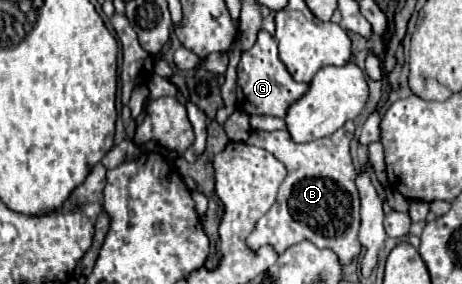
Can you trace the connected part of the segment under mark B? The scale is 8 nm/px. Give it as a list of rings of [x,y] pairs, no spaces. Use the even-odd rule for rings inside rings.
[[[348,120],[332,136],[298,144],[292,140],[290,132],[256,132],[252,130],[246,144],[260,146],[274,154],[288,170],[284,184],[278,190],[276,204],[266,216],[258,220],[258,228],[246,238],[252,252],[262,246],[272,246],[278,254],[286,248],[310,240],[318,248],[332,250],[340,264],[350,264],[360,254],[358,244],[358,190],[356,190],[356,170],[350,158],[350,140],[354,138],[354,124]]]

